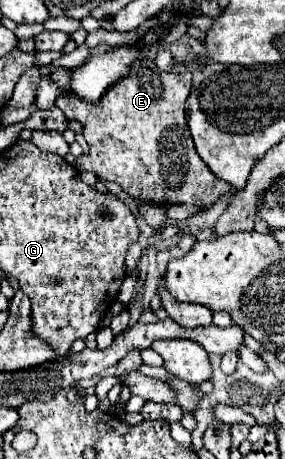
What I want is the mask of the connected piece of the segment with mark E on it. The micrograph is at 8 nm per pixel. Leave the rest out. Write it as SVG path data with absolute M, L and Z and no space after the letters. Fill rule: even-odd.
M150 60L134 62L130 74L112 86L98 104L88 104L76 96L58 98L56 106L84 126L88 154L76 160L80 172L94 172L98 180L116 182L128 196L138 202L154 204L196 204L212 206L230 194L228 182L216 178L204 160L196 154L184 104L190 96L192 74L184 64L176 64L172 72L156 68Z

